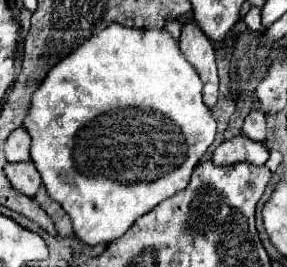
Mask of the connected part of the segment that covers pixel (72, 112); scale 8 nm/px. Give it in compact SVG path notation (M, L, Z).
M111 24L109 28L99 32L97 36L89 38L73 54L63 58L57 66L53 66L47 72L45 80L35 90L35 96L31 98L31 108L29 108L29 114L23 122L23 128L31 136L31 162L39 170L43 186L47 188L49 196L55 202L59 202L63 206L63 210L69 214L69 218L73 222L73 230L75 230L79 240L83 240L89 246L113 242L119 236L123 236L123 232L127 232L129 226L139 216L151 212L159 202L163 202L163 200L171 198L173 194L181 192L183 188L187 188L195 166L199 164L199 160L203 158L203 154L207 152L207 148L215 140L215 118L213 118L211 110L201 100L201 88L203 88L203 82L201 82L199 74L185 60L177 42L171 38L171 34L167 30L143 30L141 32L135 28L125 28L121 24Z

